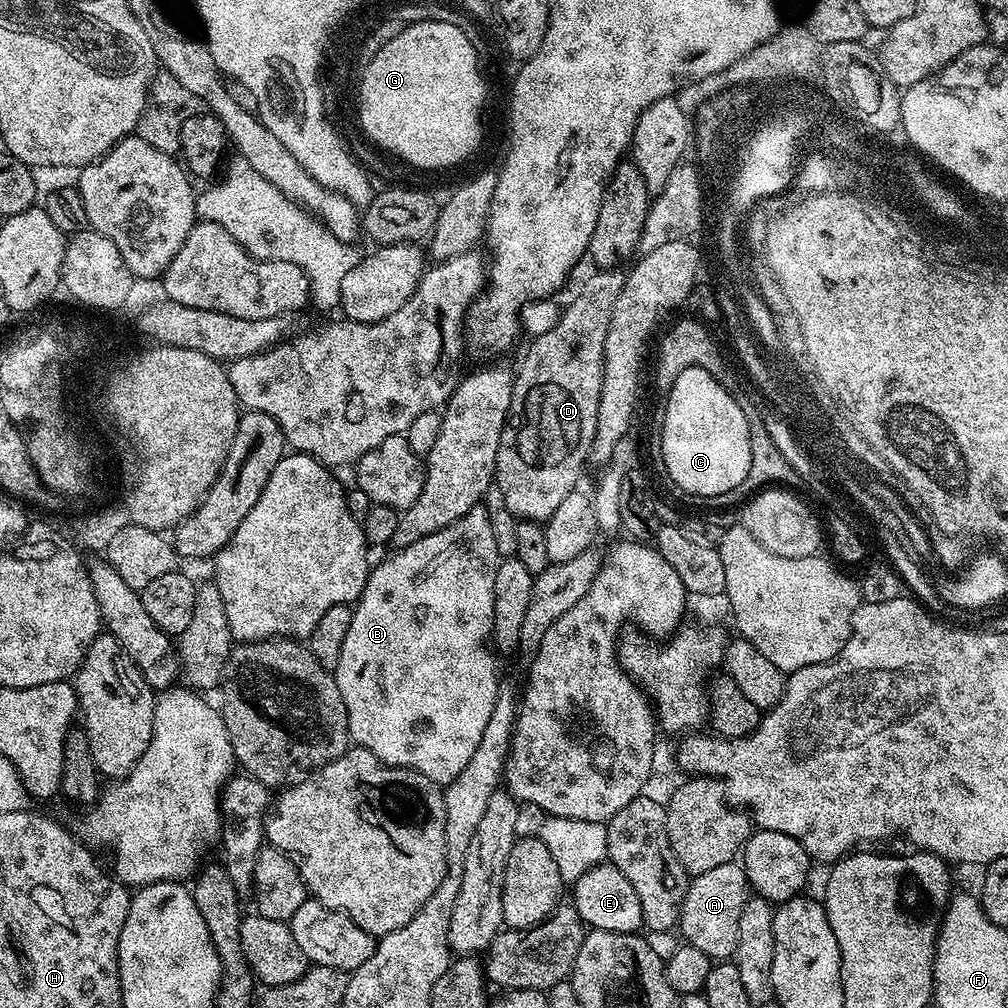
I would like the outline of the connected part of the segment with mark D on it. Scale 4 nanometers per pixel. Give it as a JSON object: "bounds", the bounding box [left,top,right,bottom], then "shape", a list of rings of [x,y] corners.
{"bounds":[495,270,625,522],"shape":[[[596,270],[580,288],[580,293],[560,313],[558,326],[531,341],[524,365],[514,372],[510,410],[504,419],[502,438],[496,459],[495,487],[500,487],[502,507],[517,520],[546,522],[558,510],[566,494],[577,491],[584,460],[589,459],[592,438],[598,422],[600,386],[604,377],[604,343],[606,330],[624,285],[625,273],[620,270]]]}

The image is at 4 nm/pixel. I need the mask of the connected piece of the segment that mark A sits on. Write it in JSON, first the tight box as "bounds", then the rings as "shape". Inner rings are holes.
{"bounds":[678,863,749,962],"shape":[[[739,863],[714,866],[714,870],[692,876],[680,907],[678,932],[683,943],[702,950],[713,962],[731,961],[738,950],[738,921],[749,895],[748,879]]]}

